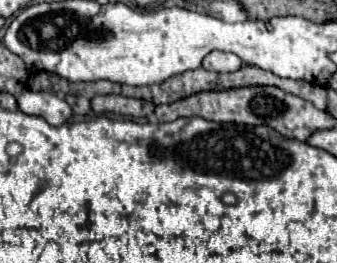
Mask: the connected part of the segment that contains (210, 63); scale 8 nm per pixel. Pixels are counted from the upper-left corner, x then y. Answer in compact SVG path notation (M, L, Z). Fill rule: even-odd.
M210 52L204 62L202 68L206 70L214 70L214 72L236 72L242 66L242 60L236 54L228 54L228 52Z

